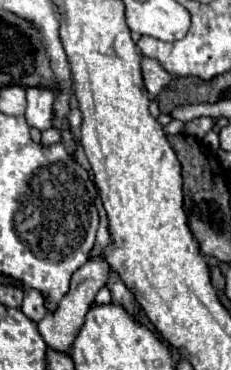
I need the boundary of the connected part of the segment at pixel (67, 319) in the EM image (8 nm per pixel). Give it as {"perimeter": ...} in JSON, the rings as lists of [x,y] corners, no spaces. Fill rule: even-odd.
{"perimeter":[[[96,258],[96,260],[88,260],[82,268],[78,268],[70,280],[70,290],[68,294],[60,300],[58,308],[54,312],[48,312],[40,322],[38,322],[38,332],[40,336],[46,340],[48,348],[54,348],[56,352],[62,352],[62,354],[70,354],[70,348],[78,336],[78,328],[82,328],[84,324],[84,318],[86,318],[86,312],[90,310],[92,302],[94,302],[94,296],[96,292],[106,284],[106,278],[108,278],[108,264],[102,260],[102,258]]]}

